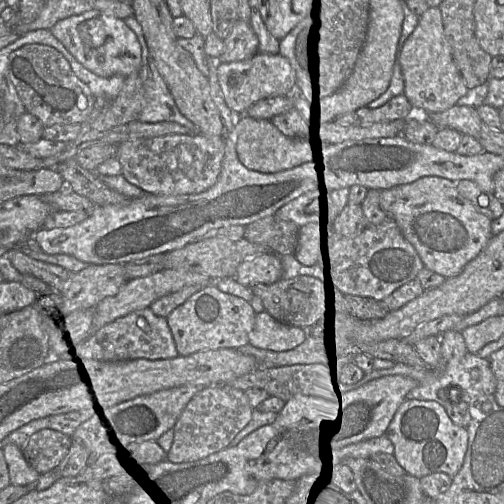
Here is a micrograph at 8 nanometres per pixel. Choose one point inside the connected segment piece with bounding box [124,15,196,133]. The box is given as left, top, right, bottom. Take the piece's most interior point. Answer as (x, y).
(158, 104)

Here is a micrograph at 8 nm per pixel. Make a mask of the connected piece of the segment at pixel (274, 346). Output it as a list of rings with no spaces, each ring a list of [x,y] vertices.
[[[266,311],[256,314],[254,325],[248,335],[248,343],[256,348],[284,352],[296,348],[305,341],[304,330],[312,330],[313,324],[305,328],[286,325],[276,321]]]

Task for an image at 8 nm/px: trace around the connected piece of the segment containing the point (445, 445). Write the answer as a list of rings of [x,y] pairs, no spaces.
[[[405,399],[391,420],[386,435],[394,446],[392,455],[397,462],[405,469],[406,473],[419,479],[438,472],[454,477],[463,465],[468,445],[467,429],[454,424],[445,409],[435,401]]]

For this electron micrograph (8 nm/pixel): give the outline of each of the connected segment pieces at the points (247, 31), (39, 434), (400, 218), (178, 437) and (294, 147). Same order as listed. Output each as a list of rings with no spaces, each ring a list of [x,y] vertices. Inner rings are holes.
[[[238,19],[224,40],[224,50],[218,63],[243,61],[258,53],[258,38],[250,24]]]
[[[43,429],[32,434],[21,446],[26,461],[39,474],[54,470],[66,455],[71,437]]]
[[[426,176],[409,184],[383,190],[381,203],[404,238],[413,245],[427,268],[450,279],[486,247],[493,237],[492,220],[478,212],[457,189],[457,181]]]
[[[230,385],[199,389],[170,429],[173,431],[173,440],[165,454],[166,459],[173,463],[193,462],[227,448],[250,421],[252,410],[243,392]]]
[[[237,115],[235,123],[236,152],[241,164],[260,173],[274,173],[296,167],[312,158],[320,137],[287,137],[270,120]]]

